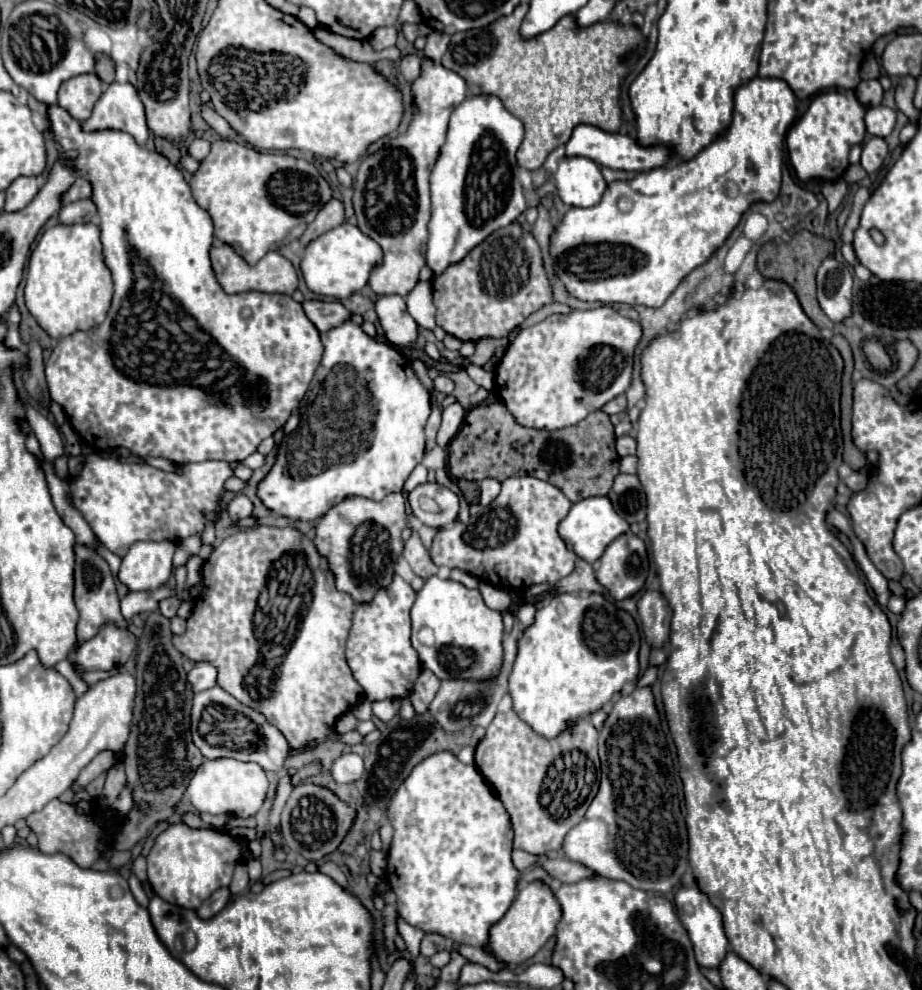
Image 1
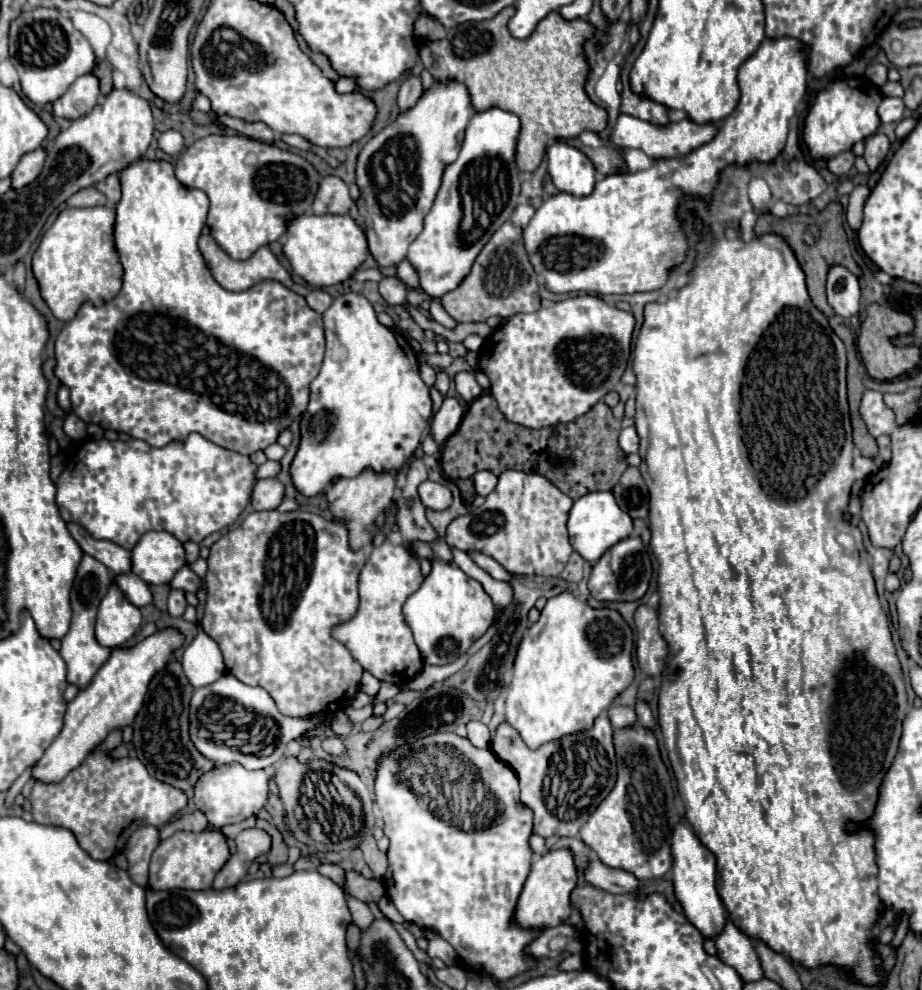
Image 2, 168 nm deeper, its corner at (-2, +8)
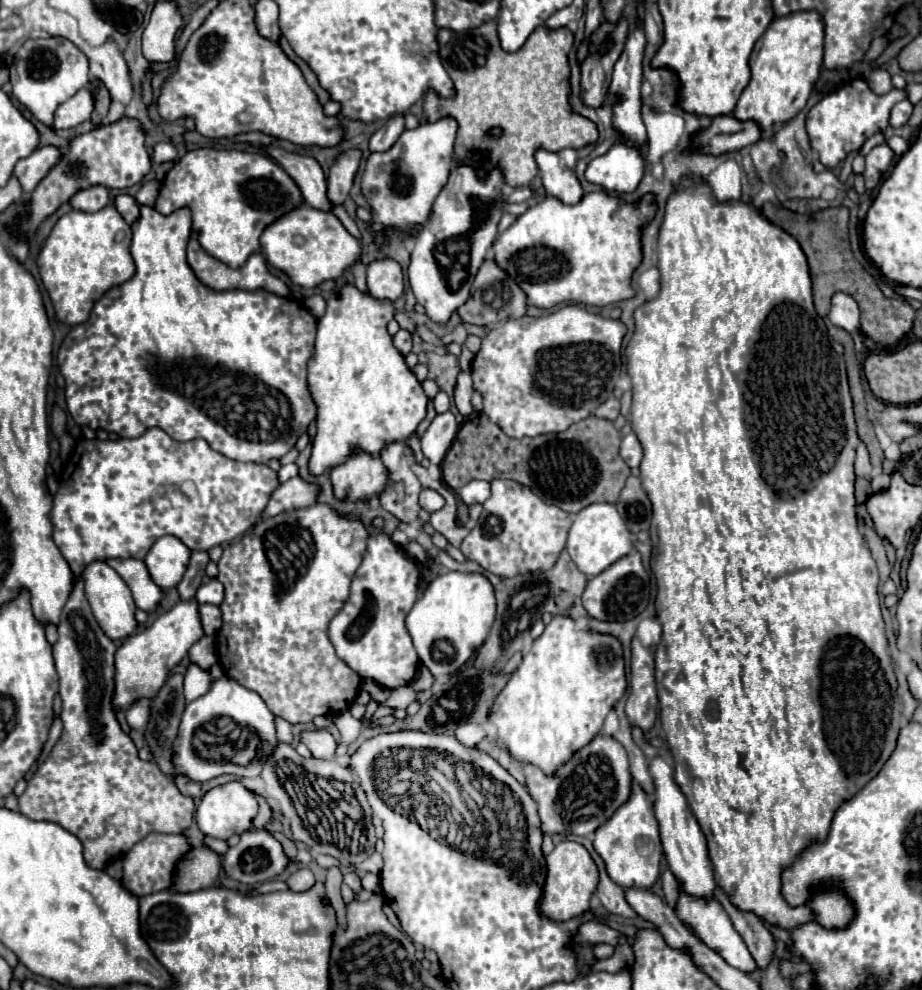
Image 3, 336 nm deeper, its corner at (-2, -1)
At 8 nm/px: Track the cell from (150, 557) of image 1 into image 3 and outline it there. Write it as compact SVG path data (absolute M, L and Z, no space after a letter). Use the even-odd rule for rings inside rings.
M162 536L154 542L144 562L150 572L150 578L162 590L174 588L188 566L190 550L174 536Z

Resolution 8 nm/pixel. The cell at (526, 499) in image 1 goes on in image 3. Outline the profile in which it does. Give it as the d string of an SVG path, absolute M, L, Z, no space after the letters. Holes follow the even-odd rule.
M494 480L492 496L484 502L478 524L460 544L468 560L476 560L484 570L500 576L514 578L520 574L550 570L566 546L566 534L572 526L572 516L558 506L548 506L528 486L512 480Z

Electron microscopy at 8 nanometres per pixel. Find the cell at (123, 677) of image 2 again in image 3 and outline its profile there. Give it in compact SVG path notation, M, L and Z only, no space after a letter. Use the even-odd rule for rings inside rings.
M178 602L170 612L162 614L150 628L140 634L128 636L124 644L116 650L114 656L114 696L112 708L114 710L128 710L136 698L154 698L156 692L164 686L170 670L178 666L184 656L188 654L190 646L202 638L202 624L198 618L198 602Z

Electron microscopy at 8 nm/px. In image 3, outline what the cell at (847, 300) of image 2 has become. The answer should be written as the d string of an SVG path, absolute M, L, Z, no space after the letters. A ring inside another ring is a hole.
M836 292L832 296L832 308L828 314L830 322L834 326L844 328L846 332L854 332L860 328L860 310L858 310L858 302L846 294L846 292Z

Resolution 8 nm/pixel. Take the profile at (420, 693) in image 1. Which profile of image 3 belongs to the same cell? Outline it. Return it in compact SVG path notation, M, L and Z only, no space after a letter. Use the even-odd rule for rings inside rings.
M402 686L396 688L390 698L386 702L382 702L380 706L388 706L388 708L406 708L408 704L412 704L418 698L418 692L412 686Z

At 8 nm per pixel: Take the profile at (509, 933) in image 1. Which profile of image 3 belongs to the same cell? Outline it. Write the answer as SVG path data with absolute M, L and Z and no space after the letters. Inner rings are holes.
M564 840L546 856L546 870L546 882L542 886L542 898L538 904L540 914L554 922L566 922L582 916L588 910L590 896L598 884L598 868L588 850L582 844Z

